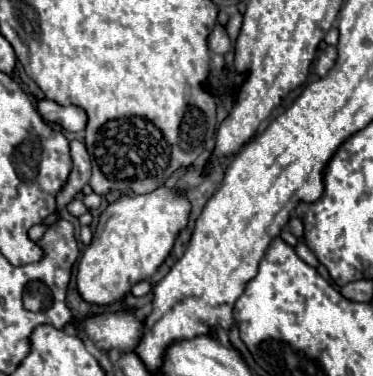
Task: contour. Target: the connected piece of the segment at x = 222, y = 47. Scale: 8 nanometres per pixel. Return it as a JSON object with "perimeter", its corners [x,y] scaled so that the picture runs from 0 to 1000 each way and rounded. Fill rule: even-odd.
{"perimeter":[[[576,61],[576,72],[566,77],[566,88],[555,98],[555,120],[571,146],[603,146],[619,130],[619,109],[614,109],[598,66]]]}

